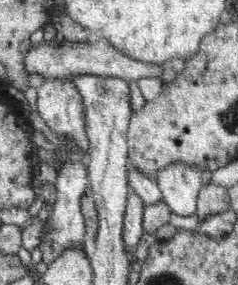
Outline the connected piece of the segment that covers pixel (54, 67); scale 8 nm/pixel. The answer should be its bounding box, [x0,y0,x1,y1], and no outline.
[24,38,162,83]

